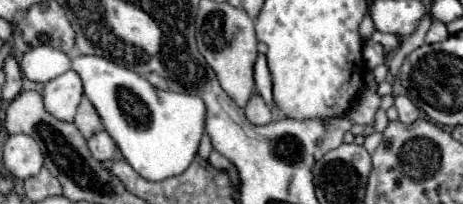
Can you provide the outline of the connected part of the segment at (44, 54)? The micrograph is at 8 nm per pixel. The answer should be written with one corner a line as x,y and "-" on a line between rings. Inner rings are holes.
34,47
32,51
24,53
22,57
22,73
30,79
30,81
40,81
46,83
62,73
66,73
70,69
70,59
66,53
54,49
54,47

